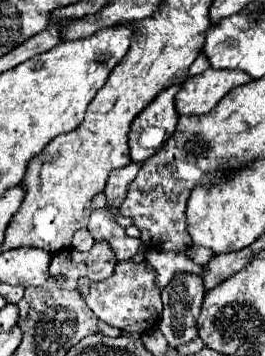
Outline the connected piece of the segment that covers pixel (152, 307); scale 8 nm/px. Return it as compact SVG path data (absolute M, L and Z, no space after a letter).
M122 261L122 263L116 263L112 277L98 281L90 287L88 287L88 281L84 281L82 295L88 303L88 307L104 323L118 327L122 331L128 331L128 333L146 333L146 331L152 331L152 327L156 327L158 317L162 313L160 291L154 285L154 277L156 277L156 273L146 263Z

